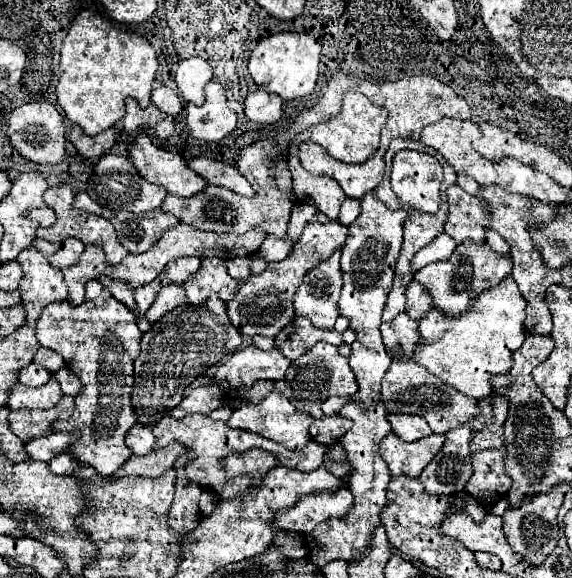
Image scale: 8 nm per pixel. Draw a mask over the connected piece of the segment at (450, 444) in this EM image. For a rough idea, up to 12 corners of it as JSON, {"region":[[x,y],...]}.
{"region":[[491,398],[481,414],[445,434],[443,450],[425,466],[429,494],[453,496],[471,478],[469,442],[493,418]]}

